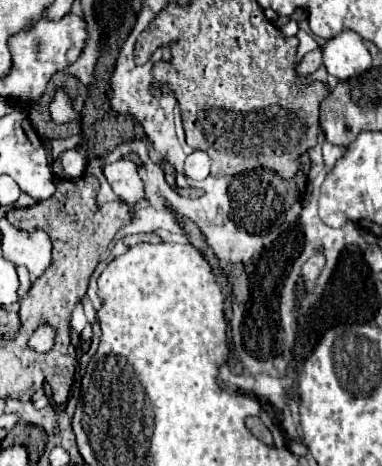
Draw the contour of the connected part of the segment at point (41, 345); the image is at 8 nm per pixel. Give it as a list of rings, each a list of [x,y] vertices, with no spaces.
[[[40,325],[34,337],[30,339],[30,347],[38,353],[46,353],[52,349],[52,345],[54,345],[54,329],[50,325]]]

